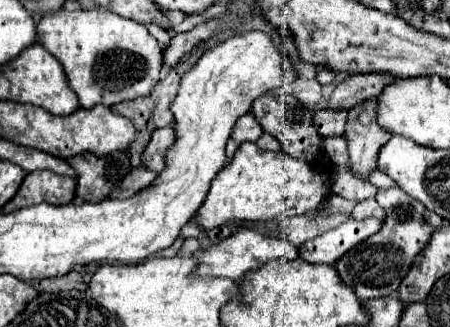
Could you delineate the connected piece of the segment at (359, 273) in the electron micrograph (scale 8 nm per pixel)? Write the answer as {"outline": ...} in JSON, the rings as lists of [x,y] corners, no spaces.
{"outline":[[[399,187],[385,191],[379,189],[375,199],[387,211],[383,227],[375,235],[353,247],[349,253],[345,253],[345,257],[339,259],[339,263],[335,265],[341,279],[349,287],[353,287],[357,297],[363,301],[397,295],[403,277],[409,273],[415,257],[427,247],[433,233],[433,227],[427,225],[423,219],[423,203],[417,203],[417,199],[405,195],[405,191],[401,191]]]}

